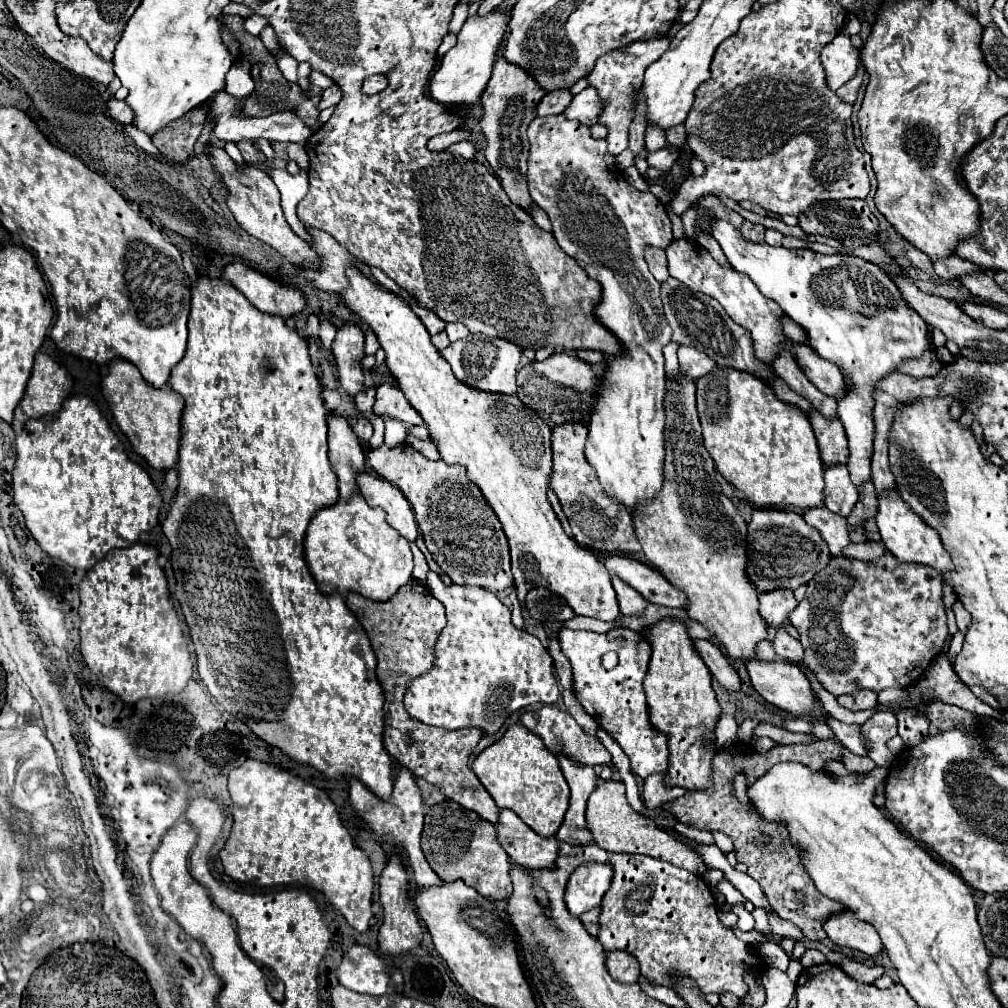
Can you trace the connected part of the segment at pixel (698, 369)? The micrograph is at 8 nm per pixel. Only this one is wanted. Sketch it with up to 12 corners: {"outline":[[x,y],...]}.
{"outline":[[679,346],[681,372],[695,380],[715,362],[705,352]]}

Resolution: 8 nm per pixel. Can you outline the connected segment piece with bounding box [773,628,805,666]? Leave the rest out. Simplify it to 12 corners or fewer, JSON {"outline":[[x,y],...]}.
{"outline":[[783,628],[777,630],[773,648],[779,656],[805,666],[801,642]]}

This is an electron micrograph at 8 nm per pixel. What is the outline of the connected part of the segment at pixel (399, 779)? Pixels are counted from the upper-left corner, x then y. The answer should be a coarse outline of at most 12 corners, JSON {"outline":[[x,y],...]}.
{"outline":[[393,768],[381,800],[357,778],[349,800],[387,842],[405,848],[421,888],[441,884],[419,840],[423,798],[415,776]]}

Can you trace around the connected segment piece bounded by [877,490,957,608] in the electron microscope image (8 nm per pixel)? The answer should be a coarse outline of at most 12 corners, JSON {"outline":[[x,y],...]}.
{"outline":[[899,492],[879,496],[877,526],[901,564],[943,576],[943,604],[957,602],[945,572],[953,570],[939,534]]}

